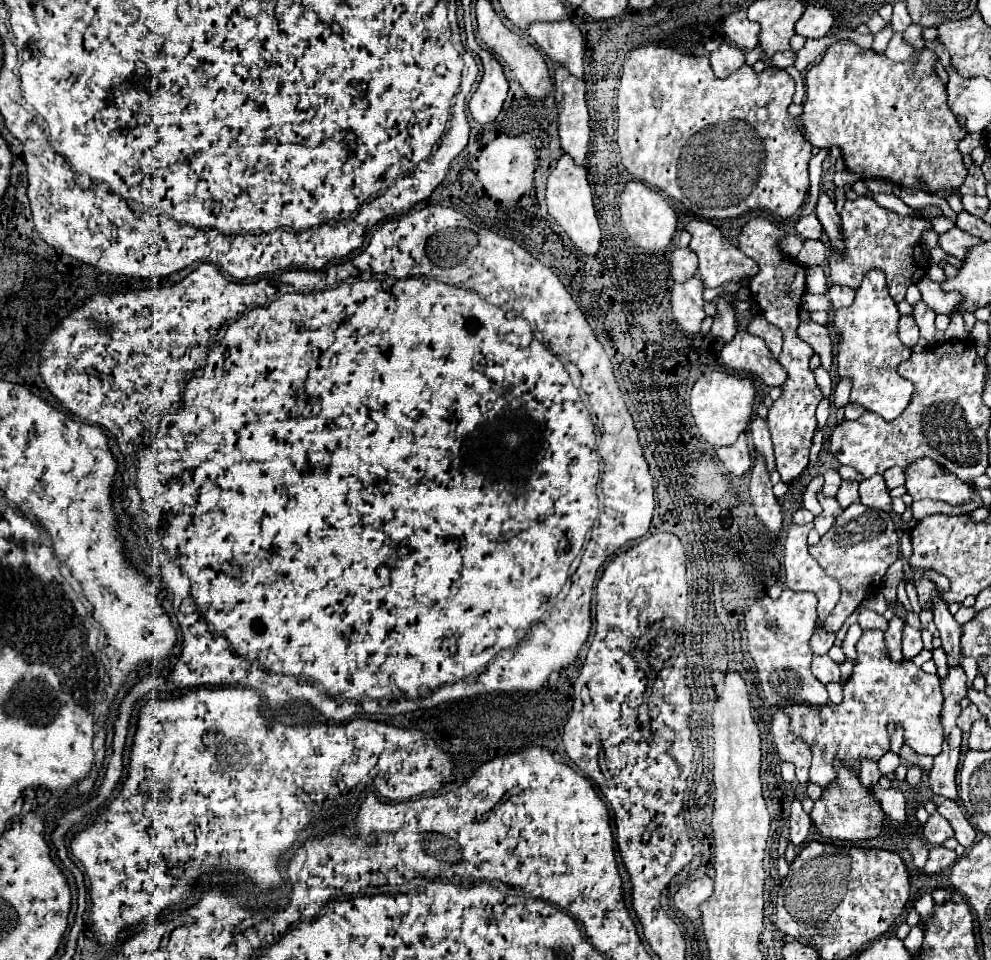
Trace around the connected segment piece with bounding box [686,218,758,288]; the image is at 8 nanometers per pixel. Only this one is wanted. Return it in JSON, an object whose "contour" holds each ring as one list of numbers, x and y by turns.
{"contour":[[692,220,686,230,692,234,690,240,690,248,698,254,700,258,700,266,698,266,698,276,704,280,706,288,718,288,724,286,726,282,732,280,742,280,742,278,750,278,758,272,758,264,754,260,750,260,746,254,742,254,736,246,730,244,730,240,722,234,722,230,718,226,714,226,712,222,706,220]]}

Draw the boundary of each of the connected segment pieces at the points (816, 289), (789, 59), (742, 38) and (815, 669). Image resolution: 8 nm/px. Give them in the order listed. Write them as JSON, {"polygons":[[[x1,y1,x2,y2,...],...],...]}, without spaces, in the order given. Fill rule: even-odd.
{"polygons":[[[810,266,808,268,806,292,812,292,812,294,826,294,828,292,828,278,826,278,826,274,820,266]],[[780,52,780,54,774,54,772,58,770,58,770,62,772,62,772,66,778,66,778,68,790,68,790,66,794,66,794,60,796,60,796,52]],[[738,10,724,20,724,36,742,50,752,50,758,44,758,30,760,24,748,20,746,10]],[[814,656,812,660,812,674,822,682,822,684,828,684,828,682,838,682,840,680,840,670,836,666,836,662,830,658,830,656]]]}

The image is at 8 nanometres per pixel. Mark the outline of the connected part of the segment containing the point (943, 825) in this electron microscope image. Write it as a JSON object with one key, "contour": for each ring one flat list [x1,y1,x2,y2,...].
{"contour":[[938,812,932,814,932,816,928,818,928,822,924,824,924,838,926,838,932,846,938,846,938,844,942,844,944,840,948,840,948,838,952,838,952,836,954,836,954,830,952,830,950,822,948,822,944,816,940,816]]}

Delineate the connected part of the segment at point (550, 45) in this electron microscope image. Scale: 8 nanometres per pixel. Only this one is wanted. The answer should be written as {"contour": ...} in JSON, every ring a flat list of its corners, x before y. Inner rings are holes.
{"contour":[[536,22,528,34,546,52,546,56,560,66,566,66,576,78,584,78,584,38,570,22]]}

